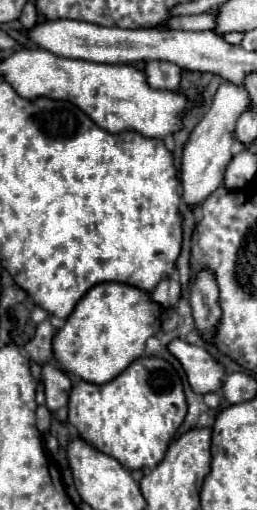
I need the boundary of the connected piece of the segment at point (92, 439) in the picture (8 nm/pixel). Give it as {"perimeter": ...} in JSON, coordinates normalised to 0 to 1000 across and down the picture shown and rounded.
{"perimeter":[[[541,700],[471,735],[409,755],[362,755],[307,747],[284,755],[268,775],[268,829],[300,837],[323,865],[362,873],[377,884],[447,896],[486,920],[595,920],[642,892],[681,845],[728,814],[728,786],[704,743],[673,716],[626,700]]]}

